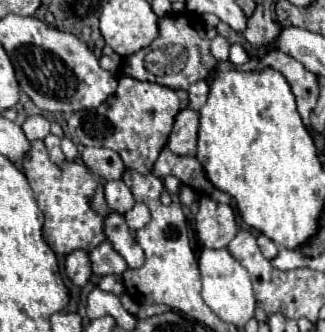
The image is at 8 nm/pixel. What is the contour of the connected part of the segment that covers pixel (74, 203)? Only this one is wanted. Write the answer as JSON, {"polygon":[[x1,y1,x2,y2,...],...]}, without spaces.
{"polygon":[[33,140,27,160,23,162,23,172,33,188,37,204,45,214,43,222,43,238,57,254,71,254,75,250,91,252,105,240,103,234,103,216,97,214,89,200,95,194,97,180,93,178,91,170,79,162,63,162,61,166,49,160,47,148,43,140]]}

